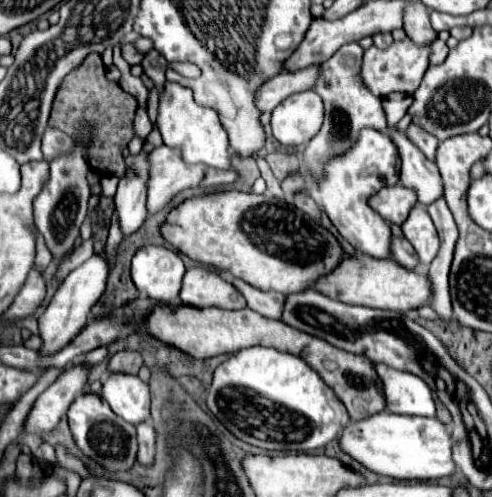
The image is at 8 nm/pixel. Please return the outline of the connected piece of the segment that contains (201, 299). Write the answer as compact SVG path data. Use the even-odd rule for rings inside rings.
M192 267L184 275L180 299L192 307L220 307L220 309L244 309L246 299L216 271L204 267Z

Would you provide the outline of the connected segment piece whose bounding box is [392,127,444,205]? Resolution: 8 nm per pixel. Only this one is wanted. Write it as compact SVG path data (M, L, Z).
M392 127L392 141L398 145L402 167L400 167L400 183L406 189L412 189L418 197L420 205L430 205L444 197L444 185L440 171L434 161L422 157L420 149L404 135Z

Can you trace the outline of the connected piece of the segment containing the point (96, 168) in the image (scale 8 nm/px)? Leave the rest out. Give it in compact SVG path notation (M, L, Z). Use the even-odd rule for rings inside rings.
M90 53L86 57L86 63L82 63L58 89L58 95L52 105L52 115L50 115L50 127L64 131L66 135L74 137L74 133L82 125L92 127L92 137L88 143L88 165L94 173L98 175L114 175L114 177L124 177L126 165L124 165L124 147L130 143L134 137L134 115L138 109L136 97L126 93L118 83L106 79L104 73L104 63L98 53Z

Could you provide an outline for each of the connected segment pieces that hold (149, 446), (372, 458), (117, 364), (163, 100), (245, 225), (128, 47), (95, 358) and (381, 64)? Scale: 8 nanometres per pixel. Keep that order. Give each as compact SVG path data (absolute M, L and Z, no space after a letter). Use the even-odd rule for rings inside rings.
M148 419L138 423L136 431L138 431L138 461L144 465L150 465L154 459L154 439L156 439L152 421Z
M382 411L364 421L350 421L350 425L346 425L346 429L342 431L338 443L346 455L350 455L372 473L400 481L434 481L456 471L456 465L452 461L450 431L438 419L408 417Z
M118 351L108 361L108 371L124 371L124 373L138 373L142 367L142 355L138 351Z
M172 81L164 83L164 91L160 95L156 125L162 133L164 143L170 145L170 147L180 147L182 155L188 163L204 163L208 167L230 169L228 133L222 127L218 113L214 109L198 105L192 97L192 91L182 87L180 83L172 83Z
M218 191L186 199L166 215L166 223L160 227L160 233L180 253L198 263L228 271L236 279L242 279L258 289L274 289L288 295L310 287L318 279L318 275L334 271L338 259L342 259L344 255L336 237L322 225L316 225L316 221L310 219L304 211L274 197L242 191Z
M124 43L124 45L122 45L122 55L124 55L124 59L126 59L130 65L136 65L136 63L140 63L140 61L144 59L144 55L142 55L132 43Z
M99 347L84 354L80 362L84 363L85 365L88 365L89 367L92 367L95 364L106 360L107 358L108 358L107 347Z
M408 37L404 41L394 41L390 45L390 49L384 49L384 51L372 45L370 49L364 51L360 79L376 97L386 97L394 91L412 95L418 89L418 85L420 85L420 81L428 69L428 55L430 55L428 47L418 49Z

